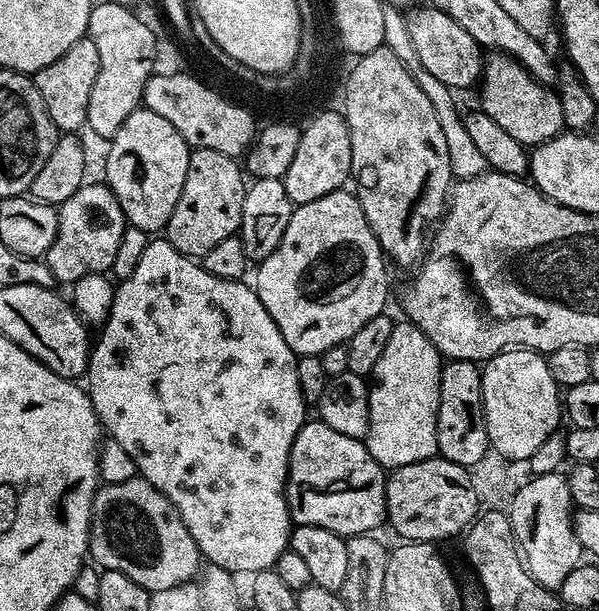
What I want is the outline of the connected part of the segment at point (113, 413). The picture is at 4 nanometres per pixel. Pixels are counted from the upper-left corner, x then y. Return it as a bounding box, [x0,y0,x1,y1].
[84,236,308,576]

